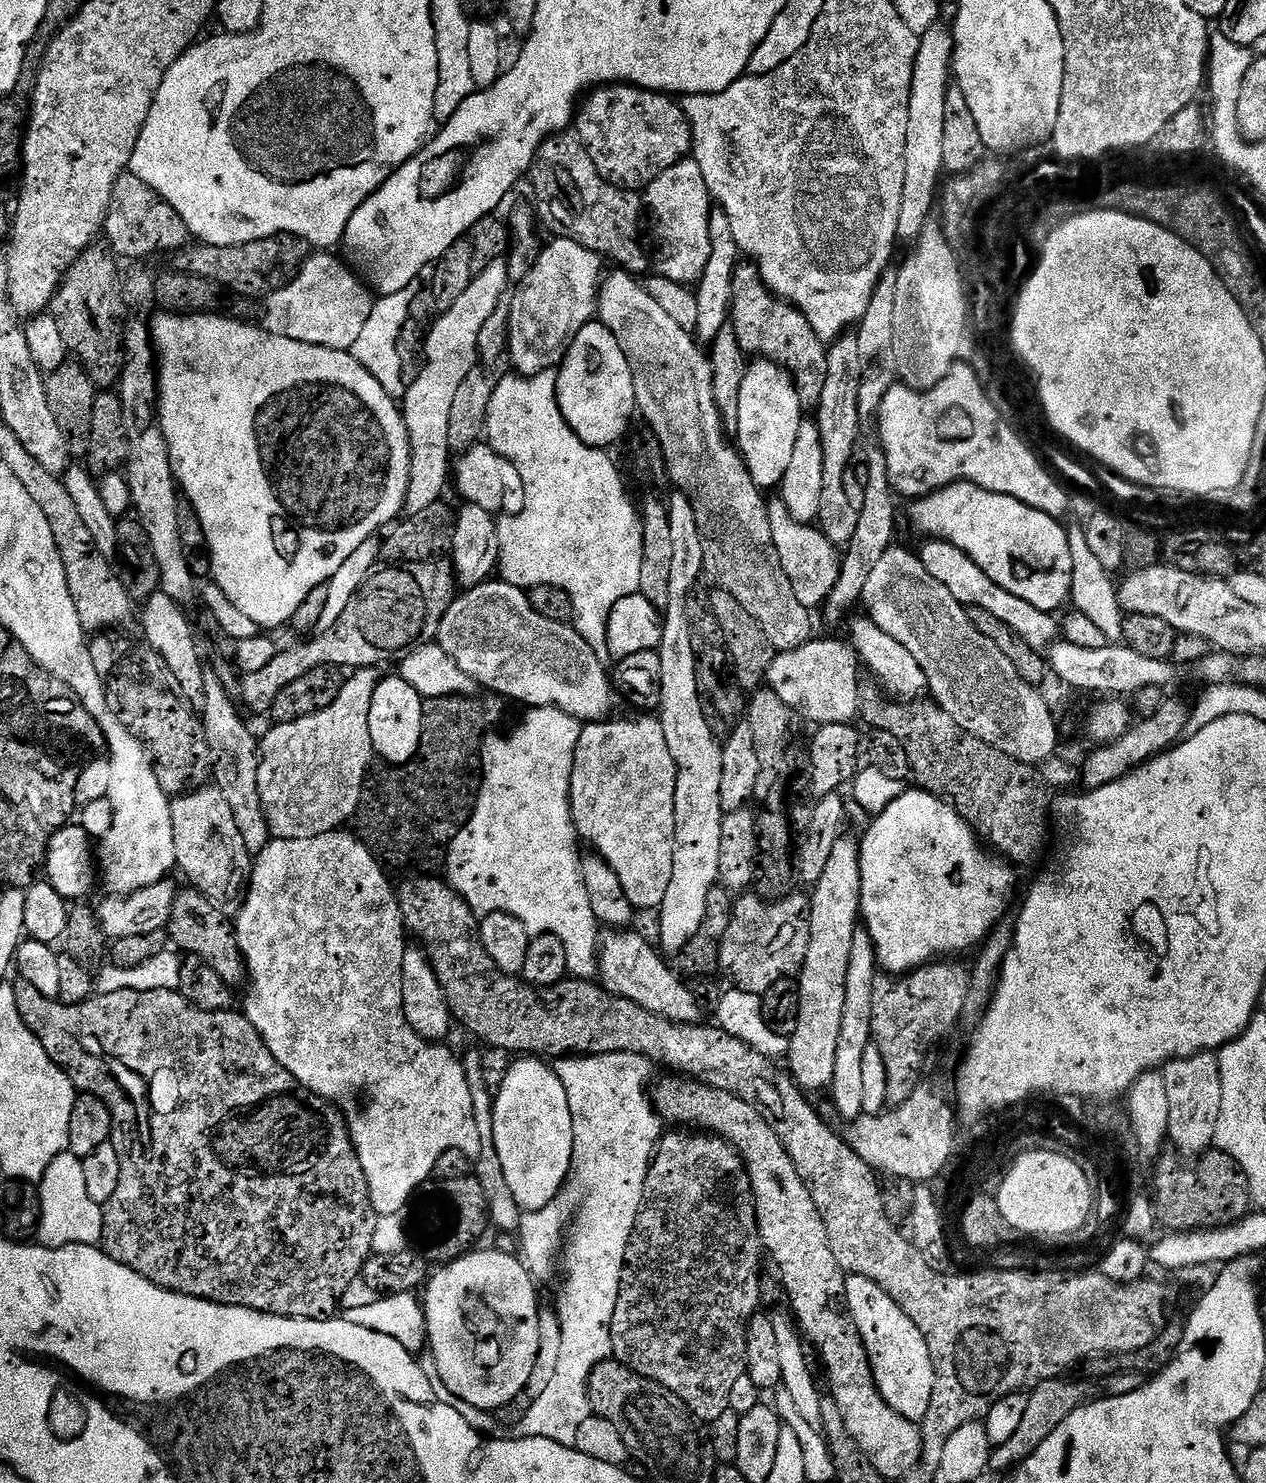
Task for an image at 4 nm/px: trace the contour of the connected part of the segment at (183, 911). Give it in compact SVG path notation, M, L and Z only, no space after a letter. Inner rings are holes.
M181 891L172 907L166 931L171 943L177 944L175 947L181 953L202 958L202 962L206 962L206 966L210 966L214 970L214 974L218 974L218 978L222 978L222 982L239 986L240 983L243 985L246 980L244 955L240 952L236 941L233 921L224 912L227 911L221 905L210 903L201 892Z

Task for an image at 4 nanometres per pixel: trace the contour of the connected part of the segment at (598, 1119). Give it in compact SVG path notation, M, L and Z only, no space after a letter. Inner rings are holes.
M606 1052L603 1056L571 1055L557 1059L554 1067L562 1086L566 1086L570 1118L574 1122L571 1175L574 1180L576 1176L580 1183L580 1209L576 1212L572 1237L568 1240L568 1253L564 1256L564 1293L560 1296L558 1307L562 1326L562 1355L558 1370L550 1386L546 1386L546 1391L533 1399L530 1414L518 1422L514 1432L517 1437L550 1438L559 1444L572 1446L578 1438L578 1426L582 1426L582 1422L593 1415L588 1397L588 1379L603 1360L612 1356L611 1323L614 1306L618 1302L626 1246L644 1201L648 1168L660 1142L662 1121L650 1095L650 1080L656 1068L653 1061L644 1055L635 1055L633 1052Z

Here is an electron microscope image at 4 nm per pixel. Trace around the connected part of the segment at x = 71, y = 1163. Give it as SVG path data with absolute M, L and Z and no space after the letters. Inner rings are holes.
M66 1151L58 1154L38 1182L40 1190L40 1230L38 1240L45 1248L70 1248L77 1244L95 1245L98 1240L98 1222L104 1219L104 1209L86 1194L86 1170L81 1157Z

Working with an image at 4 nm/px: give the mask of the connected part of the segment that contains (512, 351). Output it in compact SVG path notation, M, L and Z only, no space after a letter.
M556 238L553 244L545 243L540 249L540 256L534 262L530 274L519 281L516 293L512 296L512 304L508 308L508 355L510 364L519 375L537 376L548 368L559 369L564 356L570 350L578 330L582 326L593 323L598 312L598 297L602 283L600 272L601 257L595 252L586 250L578 242Z

